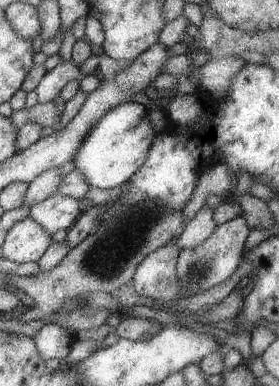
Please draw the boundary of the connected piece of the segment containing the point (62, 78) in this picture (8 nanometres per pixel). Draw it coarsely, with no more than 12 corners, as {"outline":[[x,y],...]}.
{"outline":[[71,59],[58,63],[34,88],[37,103],[53,101],[84,76]]}

